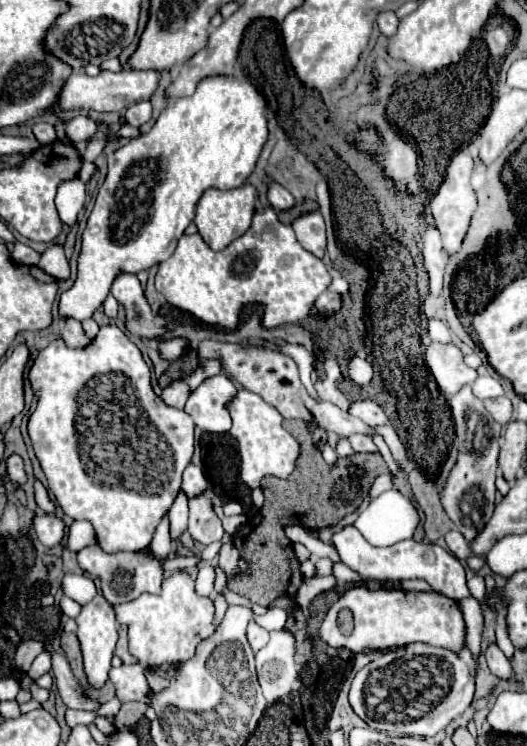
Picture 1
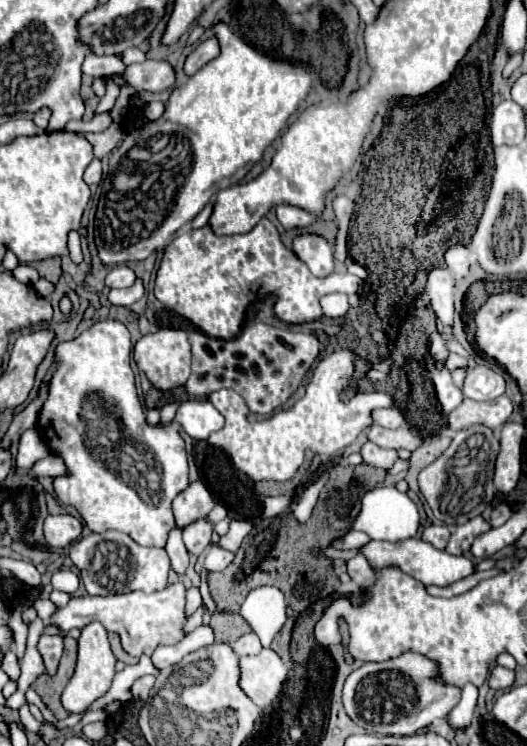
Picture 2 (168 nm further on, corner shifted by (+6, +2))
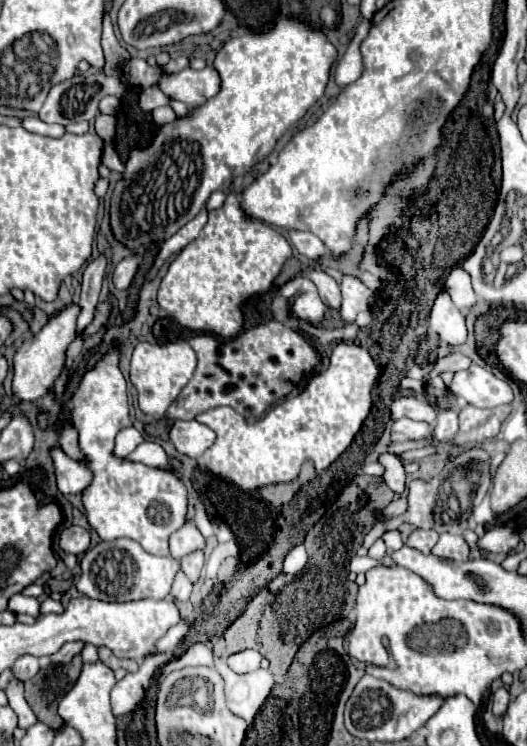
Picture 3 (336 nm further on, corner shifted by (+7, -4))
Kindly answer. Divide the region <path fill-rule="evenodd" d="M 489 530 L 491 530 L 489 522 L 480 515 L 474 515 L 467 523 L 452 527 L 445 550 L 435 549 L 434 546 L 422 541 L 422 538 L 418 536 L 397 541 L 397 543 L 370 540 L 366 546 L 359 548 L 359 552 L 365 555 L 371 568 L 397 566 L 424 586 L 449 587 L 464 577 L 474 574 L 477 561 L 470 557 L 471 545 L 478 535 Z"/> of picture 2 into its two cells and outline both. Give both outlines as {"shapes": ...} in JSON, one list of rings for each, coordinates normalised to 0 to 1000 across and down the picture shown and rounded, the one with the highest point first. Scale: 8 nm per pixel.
{"shapes":[[[[899,690],[886,701],[858,706],[844,739],[867,745],[892,744],[899,723],[928,710],[932,710],[928,700],[911,690]]],[[[795,718],[753,725],[753,728],[702,724],[702,728],[696,728],[694,732],[681,735],[681,740],[693,744],[704,761],[753,759],[805,786],[852,787],[852,784],[880,776],[880,773],[890,773],[903,765],[905,752],[892,744],[856,744],[844,737],[825,736],[816,728],[801,725]]]]}

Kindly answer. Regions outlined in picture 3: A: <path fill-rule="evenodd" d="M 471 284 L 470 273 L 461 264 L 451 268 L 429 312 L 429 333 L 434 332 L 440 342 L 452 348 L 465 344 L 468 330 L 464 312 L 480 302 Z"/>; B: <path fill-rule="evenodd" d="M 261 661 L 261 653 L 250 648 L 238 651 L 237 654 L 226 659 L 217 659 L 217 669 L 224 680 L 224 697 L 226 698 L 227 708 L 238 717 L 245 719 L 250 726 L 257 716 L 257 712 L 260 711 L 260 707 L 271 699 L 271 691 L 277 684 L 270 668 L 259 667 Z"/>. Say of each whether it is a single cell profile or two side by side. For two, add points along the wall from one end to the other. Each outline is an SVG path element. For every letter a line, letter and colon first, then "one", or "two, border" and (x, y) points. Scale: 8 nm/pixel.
A: two, border (443, 288), (451, 300), (463, 312)
B: two, border (225, 659), (231, 668), (240, 673), (256, 669), (258, 666)

